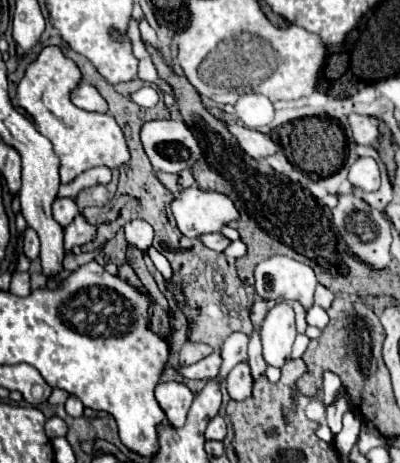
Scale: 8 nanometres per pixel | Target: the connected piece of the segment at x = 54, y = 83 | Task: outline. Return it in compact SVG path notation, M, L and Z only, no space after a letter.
M45 46L27 66L17 88L19 106L33 116L37 130L51 140L61 160L61 182L71 182L75 176L95 166L107 166L109 170L121 168L131 158L123 130L111 114L85 112L71 102L71 92L81 84L81 78L79 66L63 56L59 46Z

